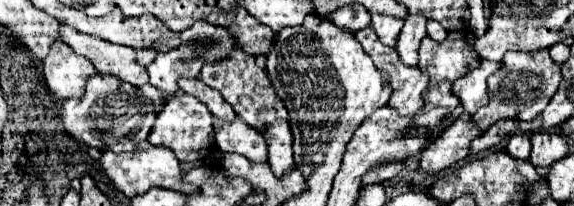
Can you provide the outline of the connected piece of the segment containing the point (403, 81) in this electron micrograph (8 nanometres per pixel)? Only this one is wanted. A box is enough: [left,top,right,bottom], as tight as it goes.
[355,28,429,116]

